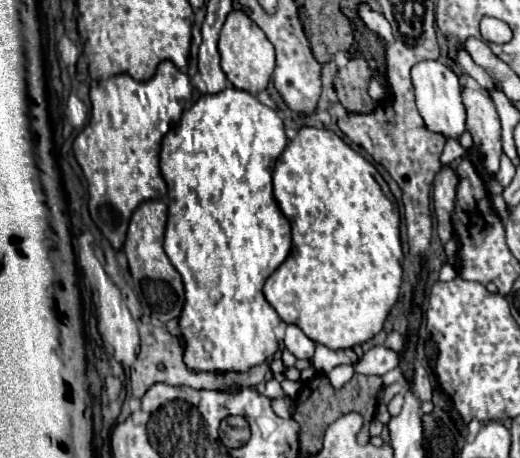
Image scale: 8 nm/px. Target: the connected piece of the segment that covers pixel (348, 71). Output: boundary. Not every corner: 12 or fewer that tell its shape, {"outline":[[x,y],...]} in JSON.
{"outline":[[352,58],[334,78],[338,102],[352,114],[374,112],[372,70]]}

